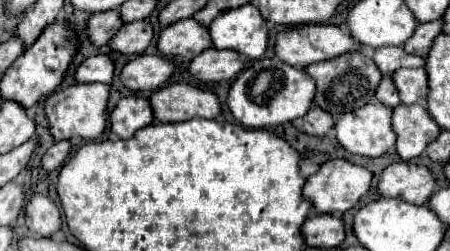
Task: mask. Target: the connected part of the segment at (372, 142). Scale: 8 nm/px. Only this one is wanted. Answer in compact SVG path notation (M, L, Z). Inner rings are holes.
M369 102L353 112L343 114L335 122L337 140L345 150L359 156L377 158L395 146L395 132L391 128L393 108L381 102Z

